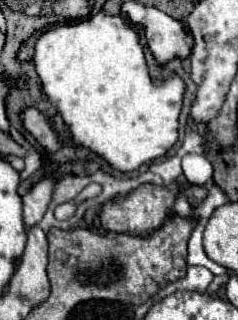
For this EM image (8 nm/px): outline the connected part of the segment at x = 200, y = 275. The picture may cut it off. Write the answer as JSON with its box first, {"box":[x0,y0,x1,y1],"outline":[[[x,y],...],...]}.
{"box":[158,267,214,299],"outline":[[[188,267],[188,273],[186,277],[174,281],[174,283],[168,283],[164,289],[160,289],[158,297],[164,299],[166,295],[174,293],[174,291],[206,291],[206,287],[212,283],[214,275],[206,269],[206,267]]]}

